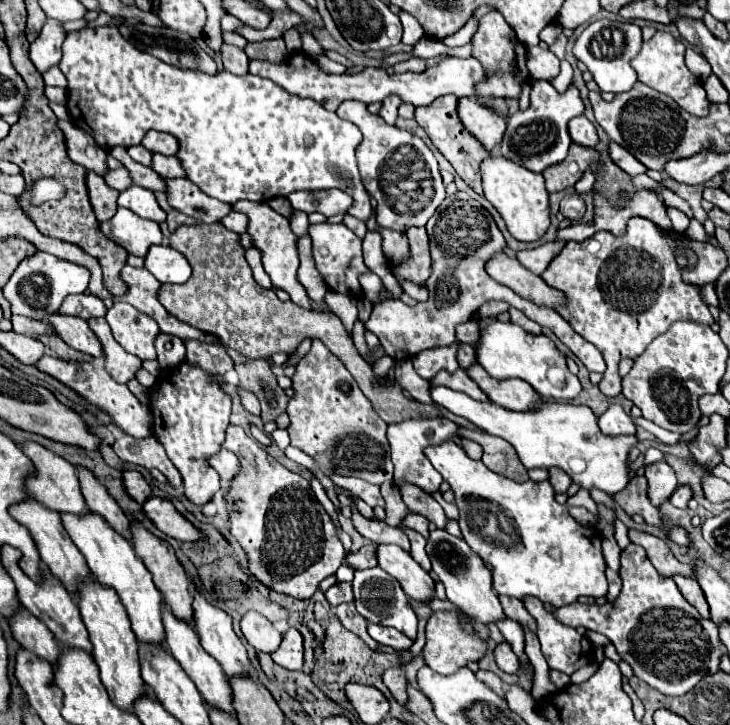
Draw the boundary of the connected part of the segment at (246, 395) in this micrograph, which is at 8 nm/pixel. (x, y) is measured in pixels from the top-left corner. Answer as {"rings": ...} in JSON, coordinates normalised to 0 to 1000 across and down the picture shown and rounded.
{"rings":[[[326,535],[326,546],[329,546],[329,554],[332,554],[332,560],[342,568],[342,571],[348,571],[348,574],[356,574],[356,554],[353,554],[353,549],[342,541],[342,538],[334,538],[334,535]]]}

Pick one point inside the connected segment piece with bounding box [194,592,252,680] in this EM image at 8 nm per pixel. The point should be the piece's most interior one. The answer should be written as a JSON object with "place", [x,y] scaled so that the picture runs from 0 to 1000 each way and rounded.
{"place":[293,865]}

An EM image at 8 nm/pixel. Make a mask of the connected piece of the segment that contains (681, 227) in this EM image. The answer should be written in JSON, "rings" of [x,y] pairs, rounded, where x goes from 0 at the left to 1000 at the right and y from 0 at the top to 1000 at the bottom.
{"rings":[[[914,286],[914,292],[922,314],[930,321],[937,321],[944,312],[944,301],[934,291],[923,286]]]}

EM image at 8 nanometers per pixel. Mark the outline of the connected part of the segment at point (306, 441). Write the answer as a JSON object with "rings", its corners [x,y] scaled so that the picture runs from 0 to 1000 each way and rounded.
{"rings":[[[427,469],[425,486],[405,502],[400,519],[403,546],[395,554],[400,615],[427,629],[441,648],[466,657],[488,657],[507,668],[537,665],[537,634],[529,607],[532,585],[512,568],[482,516],[438,469]]]}

